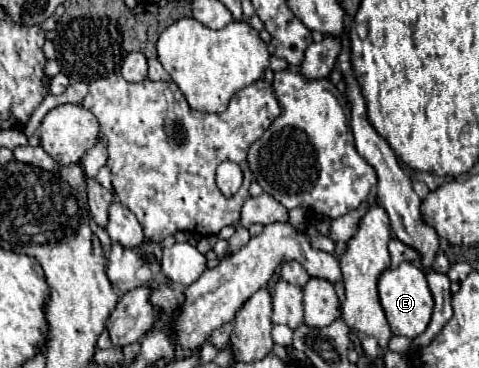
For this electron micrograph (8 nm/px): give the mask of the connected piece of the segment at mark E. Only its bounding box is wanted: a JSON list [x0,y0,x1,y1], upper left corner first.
[377,262,433,338]

